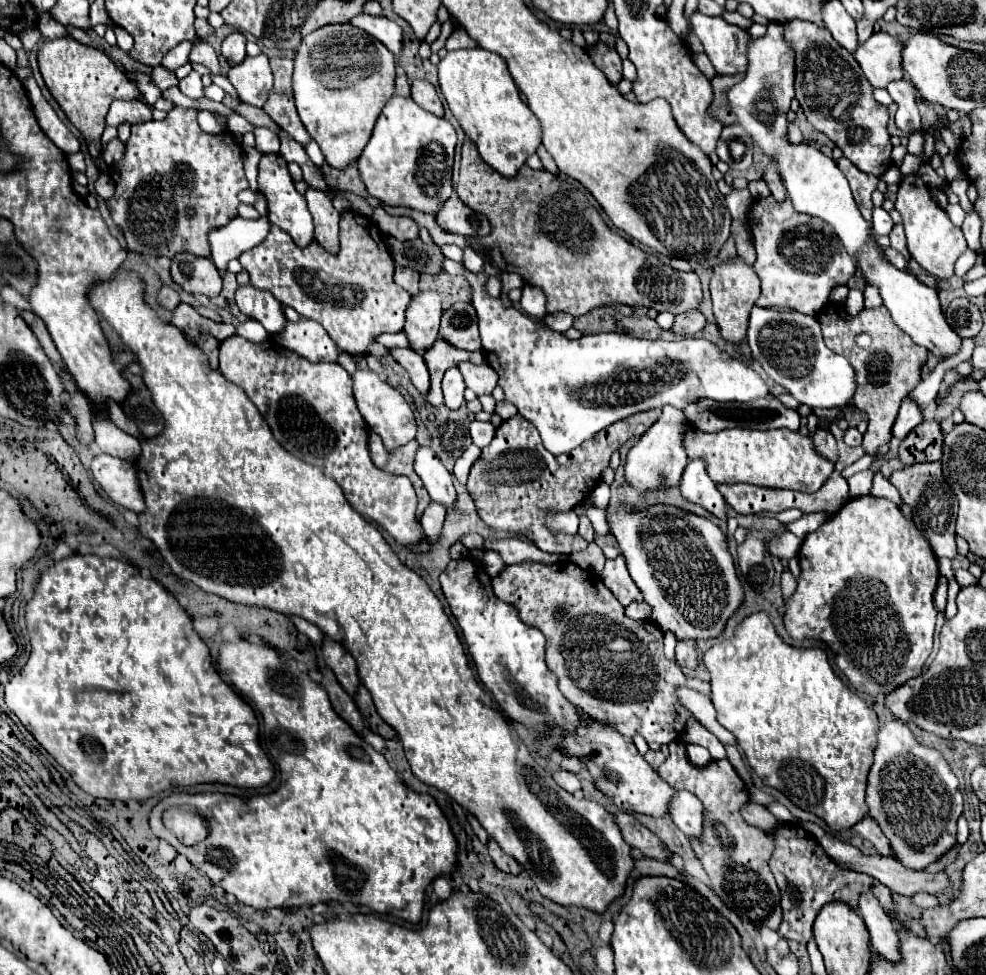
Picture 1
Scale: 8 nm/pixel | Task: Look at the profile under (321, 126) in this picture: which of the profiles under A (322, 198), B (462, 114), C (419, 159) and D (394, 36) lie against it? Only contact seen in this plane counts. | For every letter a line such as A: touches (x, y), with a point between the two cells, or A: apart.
A: apart
B: apart
C: touches (374, 126)
D: touches (373, 37)

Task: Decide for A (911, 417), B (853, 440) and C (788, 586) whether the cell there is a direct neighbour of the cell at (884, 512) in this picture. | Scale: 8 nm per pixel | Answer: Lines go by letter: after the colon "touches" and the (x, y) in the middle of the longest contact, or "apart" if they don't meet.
A: apart
B: apart
C: touches (794, 591)

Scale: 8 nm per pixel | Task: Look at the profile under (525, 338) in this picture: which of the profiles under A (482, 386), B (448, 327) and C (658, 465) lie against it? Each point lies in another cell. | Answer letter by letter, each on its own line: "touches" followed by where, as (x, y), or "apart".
A: touches (494, 369)
B: touches (478, 325)
C: touches (673, 406)

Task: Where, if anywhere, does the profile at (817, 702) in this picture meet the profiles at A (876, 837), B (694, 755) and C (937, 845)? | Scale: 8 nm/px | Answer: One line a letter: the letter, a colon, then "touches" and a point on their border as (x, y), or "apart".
A: touches (857, 821)
B: apart
C: touches (869, 771)

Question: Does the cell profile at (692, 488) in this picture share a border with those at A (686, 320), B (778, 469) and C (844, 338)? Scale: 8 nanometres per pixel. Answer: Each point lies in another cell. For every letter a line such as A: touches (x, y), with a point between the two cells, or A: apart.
A: apart
B: touches (705, 468)
C: apart

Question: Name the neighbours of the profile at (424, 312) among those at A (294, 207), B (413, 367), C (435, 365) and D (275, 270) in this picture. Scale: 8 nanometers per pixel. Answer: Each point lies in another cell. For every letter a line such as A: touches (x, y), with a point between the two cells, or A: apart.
A: apart
B: touches (416, 351)
C: touches (431, 345)
D: touches (404, 313)

